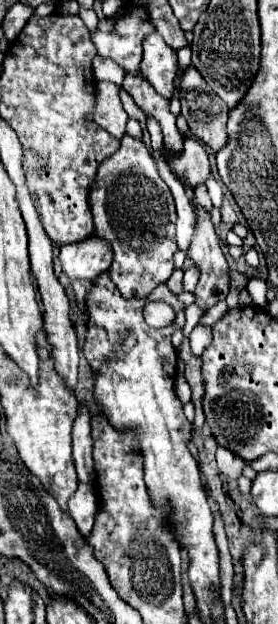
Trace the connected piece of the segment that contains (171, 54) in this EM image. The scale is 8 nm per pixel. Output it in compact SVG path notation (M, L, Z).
M153 30L143 40L143 60L141 60L141 76L165 98L173 96L175 78L177 78L177 56L175 50L169 48L163 36Z

